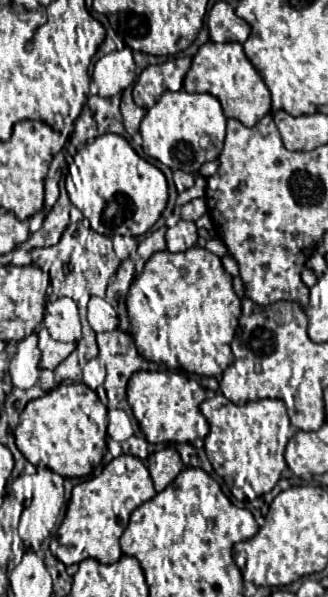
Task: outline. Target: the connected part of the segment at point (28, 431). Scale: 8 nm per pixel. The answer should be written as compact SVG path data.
M82 382L58 384L54 390L46 392L42 398L30 400L20 414L20 424L16 428L16 446L34 466L44 464L64 478L90 476L102 462L106 452L106 406L100 402L98 394Z

